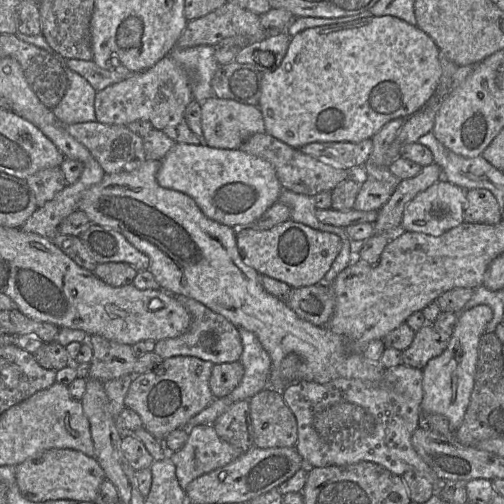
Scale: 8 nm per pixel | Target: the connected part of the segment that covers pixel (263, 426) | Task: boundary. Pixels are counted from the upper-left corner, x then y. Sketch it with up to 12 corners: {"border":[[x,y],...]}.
{"border":[[280,391],[249,400],[254,446],[295,447],[297,420]]}

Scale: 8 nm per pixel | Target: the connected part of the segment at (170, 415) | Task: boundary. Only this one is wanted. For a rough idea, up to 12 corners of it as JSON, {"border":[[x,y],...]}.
{"border":[[173,356],[124,405],[163,443],[207,407],[213,363]]}

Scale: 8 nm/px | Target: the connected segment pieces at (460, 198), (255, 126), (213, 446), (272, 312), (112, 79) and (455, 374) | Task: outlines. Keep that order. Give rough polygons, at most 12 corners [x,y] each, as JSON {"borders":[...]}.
{"borders":[[[440,179],[407,203],[401,229],[438,236],[464,221],[466,190]],[[200,103],[202,141],[238,149],[265,133],[258,106]],[[213,425],[191,427],[184,446],[169,452],[185,490],[197,477],[242,453]],[[105,175],[78,210],[147,255],[160,289],[254,333],[295,380],[377,382],[346,337],[300,318],[236,230],[156,180]],[[68,59],[66,66],[98,92],[128,77],[109,71],[93,60]],[[487,305],[458,314],[447,348],[422,369],[422,418],[454,432],[474,386]]]}

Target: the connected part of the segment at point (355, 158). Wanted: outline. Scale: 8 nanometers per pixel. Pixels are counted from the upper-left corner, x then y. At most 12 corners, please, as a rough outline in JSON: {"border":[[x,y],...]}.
{"border":[[371,139],[359,143],[314,142],[300,148],[312,157],[350,171],[372,153]]}

